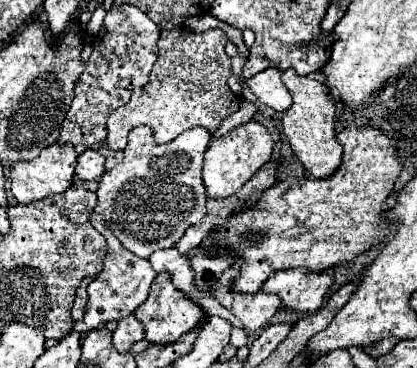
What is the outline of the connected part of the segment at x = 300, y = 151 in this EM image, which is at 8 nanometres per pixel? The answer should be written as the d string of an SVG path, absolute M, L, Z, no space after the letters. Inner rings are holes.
M291 69L283 71L283 83L293 95L293 105L283 115L283 131L291 143L293 153L313 179L331 177L343 161L343 147L335 133L335 103L329 95L329 89L311 77L293 73Z

